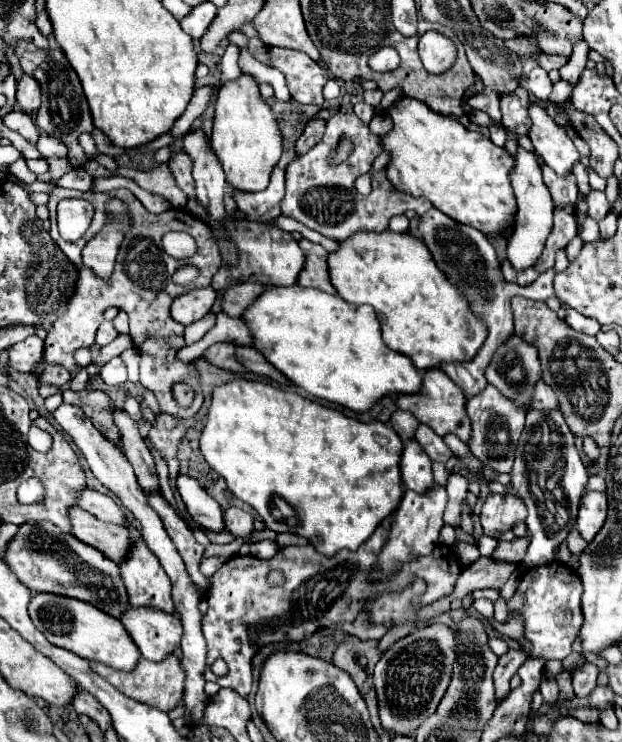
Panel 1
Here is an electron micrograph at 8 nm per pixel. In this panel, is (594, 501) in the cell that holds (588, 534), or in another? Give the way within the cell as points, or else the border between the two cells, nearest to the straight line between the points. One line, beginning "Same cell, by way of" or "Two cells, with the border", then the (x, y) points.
Same cell, by way of (588, 518)

